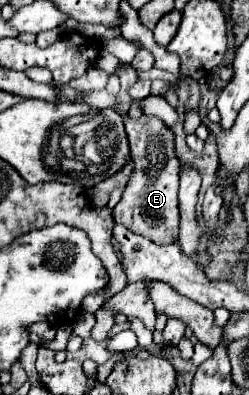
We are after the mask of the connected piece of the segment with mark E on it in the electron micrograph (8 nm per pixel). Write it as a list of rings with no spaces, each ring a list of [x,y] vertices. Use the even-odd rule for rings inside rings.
[[[125,116],[125,132],[129,140],[129,156],[133,160],[133,172],[127,188],[113,208],[117,224],[123,224],[135,234],[147,236],[155,244],[173,244],[179,234],[179,162],[173,152],[173,132],[155,116],[141,116],[137,120]]]

